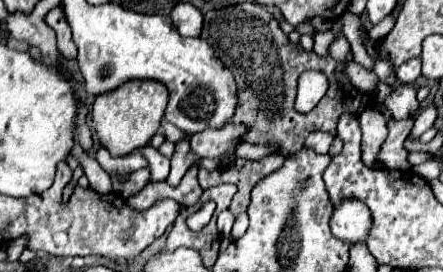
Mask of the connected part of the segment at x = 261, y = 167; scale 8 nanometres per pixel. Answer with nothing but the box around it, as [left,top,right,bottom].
[198,154,284,216]

